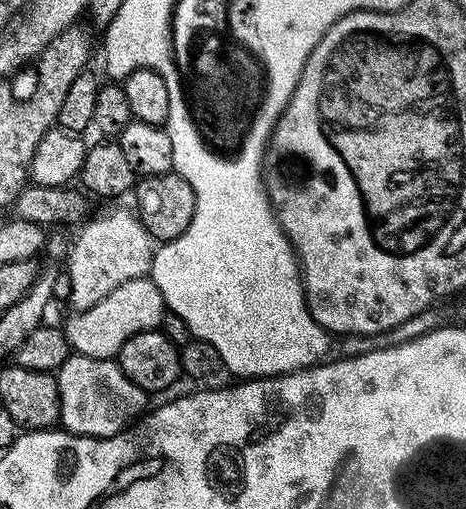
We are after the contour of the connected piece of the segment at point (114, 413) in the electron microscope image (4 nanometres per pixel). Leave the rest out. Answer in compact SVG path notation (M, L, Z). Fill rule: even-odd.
M72 353L58 369L59 423L62 430L94 439L113 437L136 422L148 410L148 392L143 391L120 369L115 359L98 359Z

